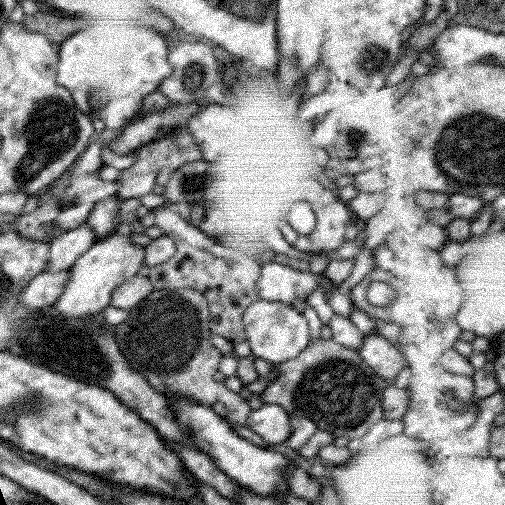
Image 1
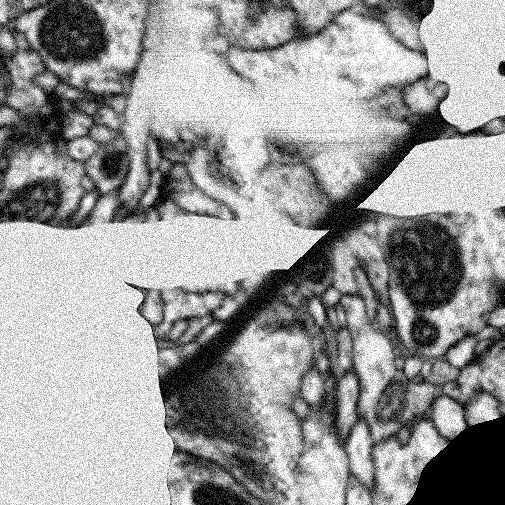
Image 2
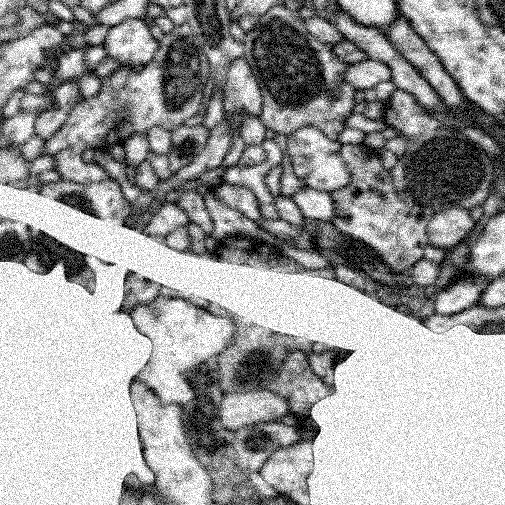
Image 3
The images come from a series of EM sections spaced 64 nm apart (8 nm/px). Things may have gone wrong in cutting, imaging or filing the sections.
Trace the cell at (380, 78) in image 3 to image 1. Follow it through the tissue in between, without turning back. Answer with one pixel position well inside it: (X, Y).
(269, 422)

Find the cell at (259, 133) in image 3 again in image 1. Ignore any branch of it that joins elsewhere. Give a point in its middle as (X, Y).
(344, 333)

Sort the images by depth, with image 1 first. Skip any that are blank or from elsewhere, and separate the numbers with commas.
1, 2, 3

